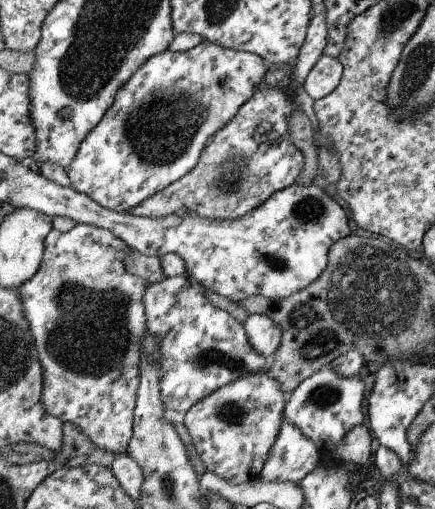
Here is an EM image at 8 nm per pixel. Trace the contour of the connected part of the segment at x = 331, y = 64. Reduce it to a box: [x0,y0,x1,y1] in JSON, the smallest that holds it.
[303,55,344,102]

